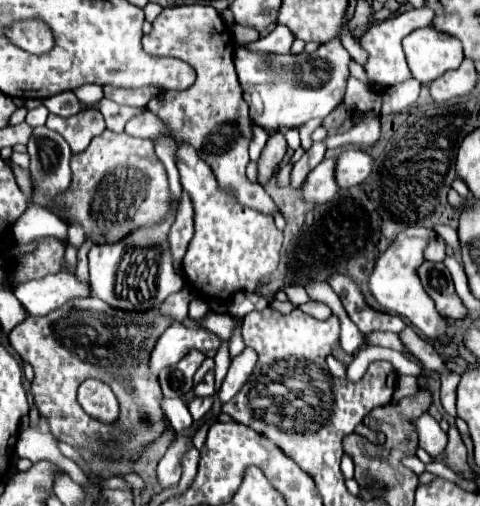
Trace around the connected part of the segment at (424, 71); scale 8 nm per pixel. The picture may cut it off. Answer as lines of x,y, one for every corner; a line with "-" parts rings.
432,26
410,32
404,38
404,54
412,76
422,84
430,84
446,70
458,68
462,62
460,40
432,30

